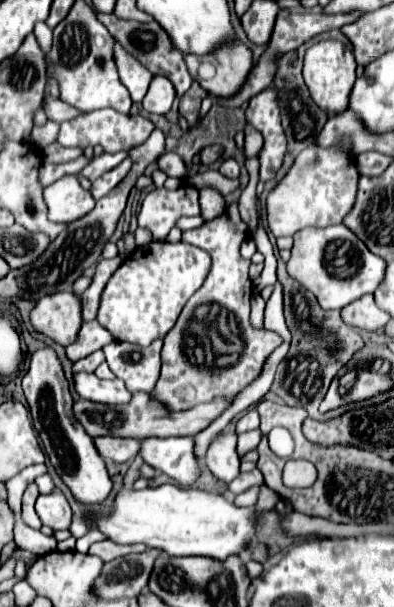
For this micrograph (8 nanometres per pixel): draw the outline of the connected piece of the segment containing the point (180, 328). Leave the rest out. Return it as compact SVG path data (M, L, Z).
M231 204L219 218L183 232L183 242L209 252L213 266L203 286L185 304L173 330L165 336L161 378L151 396L171 412L189 410L197 404L211 402L215 396L235 396L259 376L269 354L283 342L279 334L253 328L249 322L253 284L247 270L251 262L239 254L239 246L247 236L249 230L239 216L237 204Z

